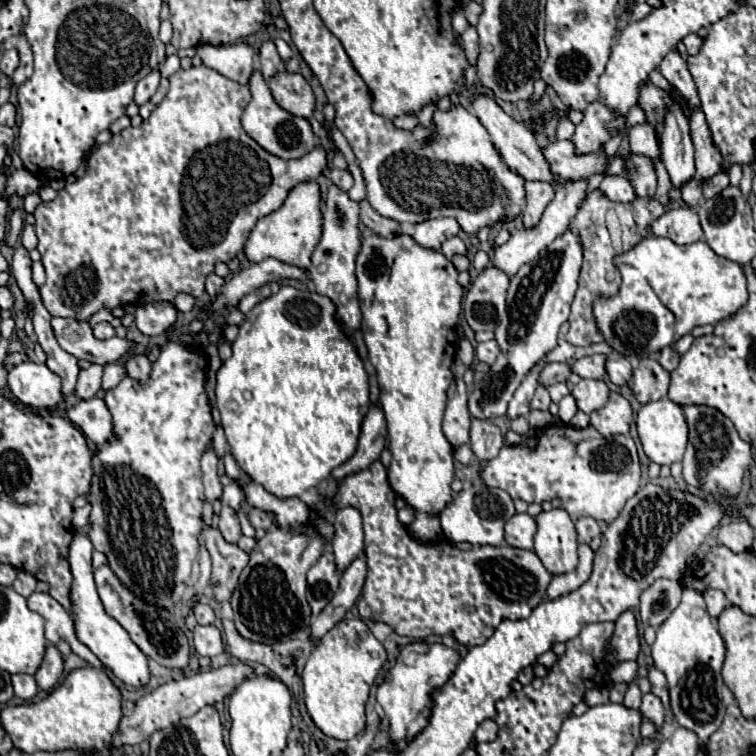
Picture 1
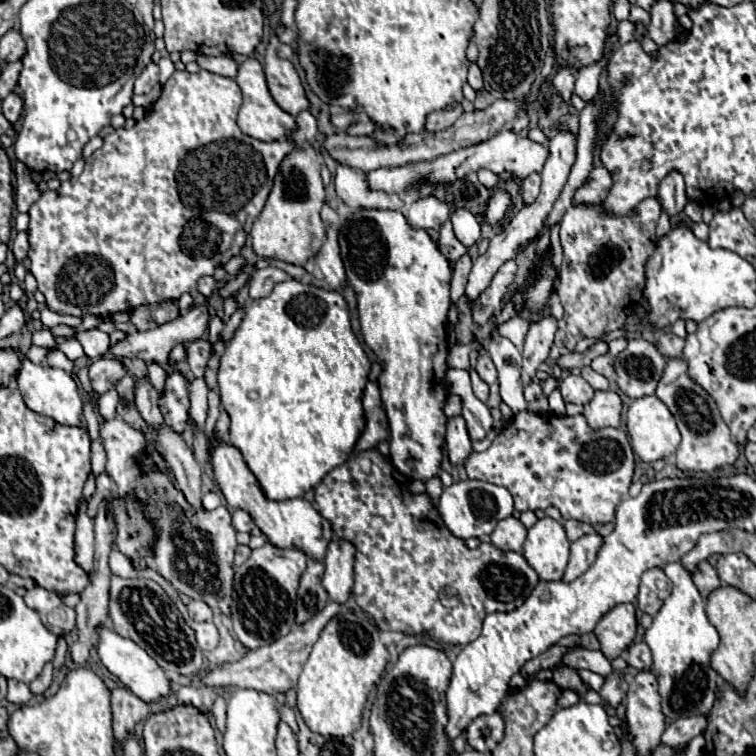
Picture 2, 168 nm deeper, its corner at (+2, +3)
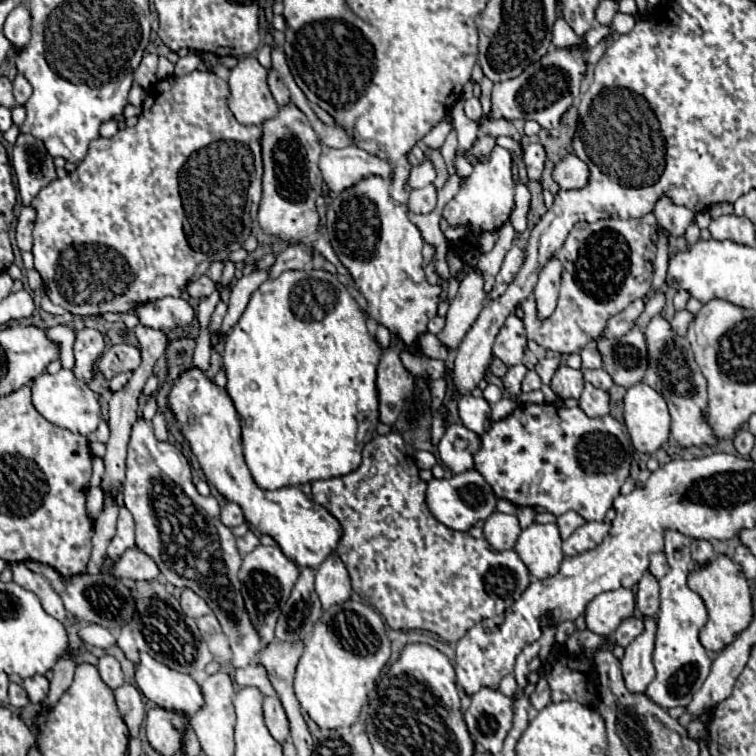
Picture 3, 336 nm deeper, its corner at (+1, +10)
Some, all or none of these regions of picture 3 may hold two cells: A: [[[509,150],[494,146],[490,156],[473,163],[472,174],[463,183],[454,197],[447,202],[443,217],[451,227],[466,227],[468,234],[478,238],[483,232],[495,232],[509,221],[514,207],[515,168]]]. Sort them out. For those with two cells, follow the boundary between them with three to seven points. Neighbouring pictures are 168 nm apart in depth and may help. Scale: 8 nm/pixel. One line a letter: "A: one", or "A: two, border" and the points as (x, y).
A: one

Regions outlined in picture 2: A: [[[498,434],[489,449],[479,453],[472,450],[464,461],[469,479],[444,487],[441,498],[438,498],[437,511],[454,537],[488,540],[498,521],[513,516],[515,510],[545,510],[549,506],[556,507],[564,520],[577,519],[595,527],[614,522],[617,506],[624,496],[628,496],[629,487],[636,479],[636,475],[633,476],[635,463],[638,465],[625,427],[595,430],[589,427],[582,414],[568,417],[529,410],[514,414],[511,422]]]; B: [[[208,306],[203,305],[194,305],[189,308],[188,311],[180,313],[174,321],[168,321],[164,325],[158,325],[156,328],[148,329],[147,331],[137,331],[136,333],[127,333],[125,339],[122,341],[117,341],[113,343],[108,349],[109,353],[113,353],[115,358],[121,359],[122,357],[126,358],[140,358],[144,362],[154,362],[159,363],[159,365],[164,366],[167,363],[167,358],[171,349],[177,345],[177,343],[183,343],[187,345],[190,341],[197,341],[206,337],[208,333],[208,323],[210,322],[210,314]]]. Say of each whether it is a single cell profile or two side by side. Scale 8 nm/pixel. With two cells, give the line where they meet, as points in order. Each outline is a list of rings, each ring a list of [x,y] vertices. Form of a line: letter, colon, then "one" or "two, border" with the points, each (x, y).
A: two, border (469, 479), (487, 480), (502, 486), (511, 495), (515, 509)
B: one

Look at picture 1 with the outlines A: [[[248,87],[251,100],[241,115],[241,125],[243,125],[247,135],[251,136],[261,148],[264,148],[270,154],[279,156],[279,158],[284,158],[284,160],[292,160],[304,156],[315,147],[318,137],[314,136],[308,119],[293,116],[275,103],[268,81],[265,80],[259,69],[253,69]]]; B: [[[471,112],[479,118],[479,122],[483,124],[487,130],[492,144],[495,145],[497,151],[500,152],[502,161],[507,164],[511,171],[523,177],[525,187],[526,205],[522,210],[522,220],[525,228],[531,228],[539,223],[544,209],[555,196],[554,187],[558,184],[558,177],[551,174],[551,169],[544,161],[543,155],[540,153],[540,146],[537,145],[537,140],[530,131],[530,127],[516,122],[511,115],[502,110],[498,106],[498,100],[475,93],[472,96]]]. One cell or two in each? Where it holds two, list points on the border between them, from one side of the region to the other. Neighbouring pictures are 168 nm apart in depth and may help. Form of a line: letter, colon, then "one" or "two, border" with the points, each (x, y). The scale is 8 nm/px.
A: one
B: two, border (524, 181), (526, 179), (544, 180), (548, 181), (553, 187)

